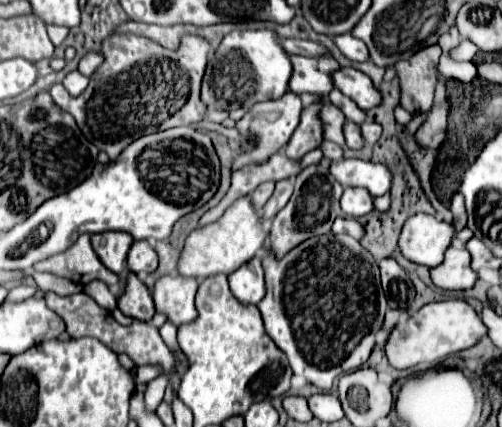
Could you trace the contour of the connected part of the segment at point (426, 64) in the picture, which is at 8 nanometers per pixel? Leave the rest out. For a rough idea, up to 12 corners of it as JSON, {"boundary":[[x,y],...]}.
{"boundary":[[439,44],[395,64],[401,106],[429,112]]}

